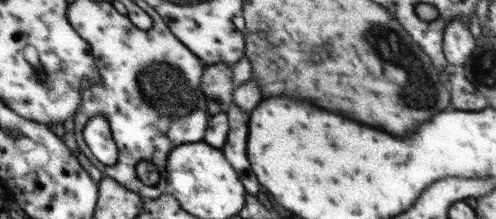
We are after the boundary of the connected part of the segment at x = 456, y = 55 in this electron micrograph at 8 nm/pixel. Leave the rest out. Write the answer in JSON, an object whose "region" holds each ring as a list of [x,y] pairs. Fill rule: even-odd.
{"region":[[[452,18],[446,24],[443,37],[443,52],[447,63],[452,66],[463,66],[476,48],[475,42],[468,22],[464,22],[462,18]]]}

